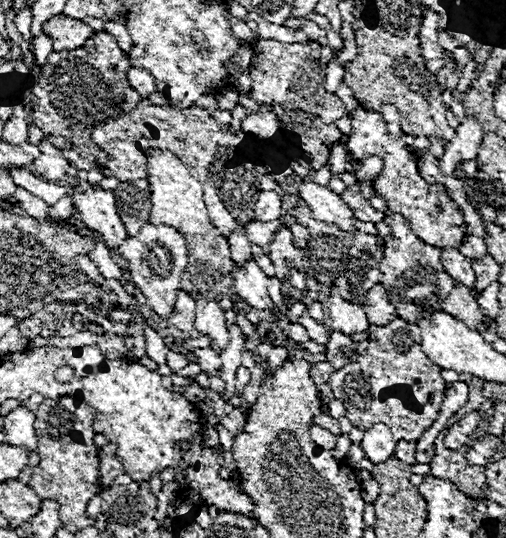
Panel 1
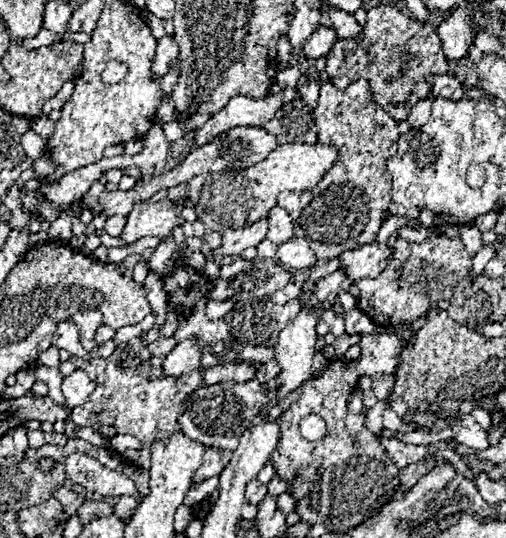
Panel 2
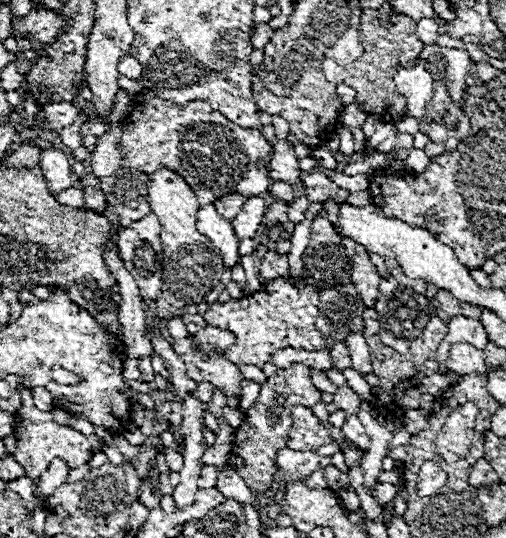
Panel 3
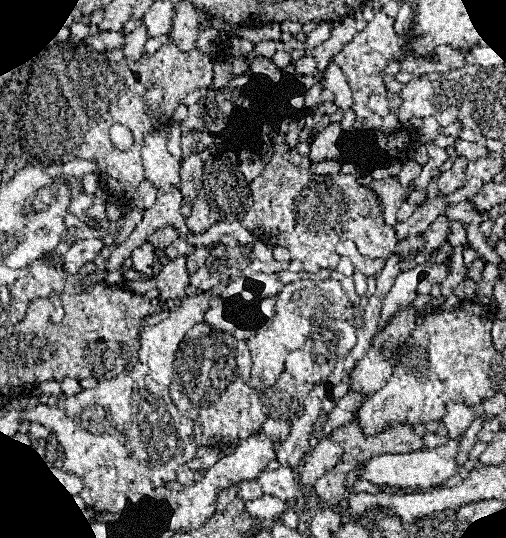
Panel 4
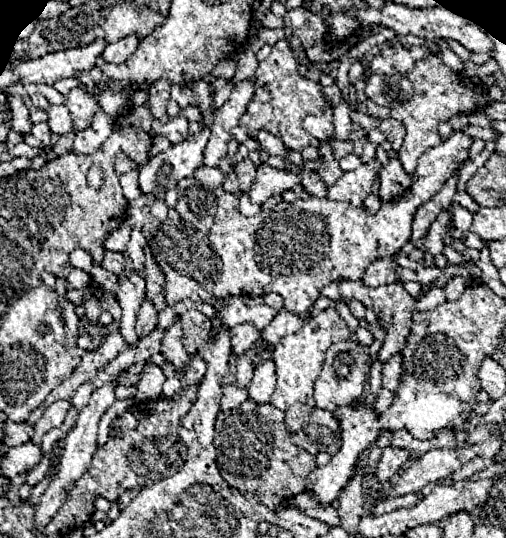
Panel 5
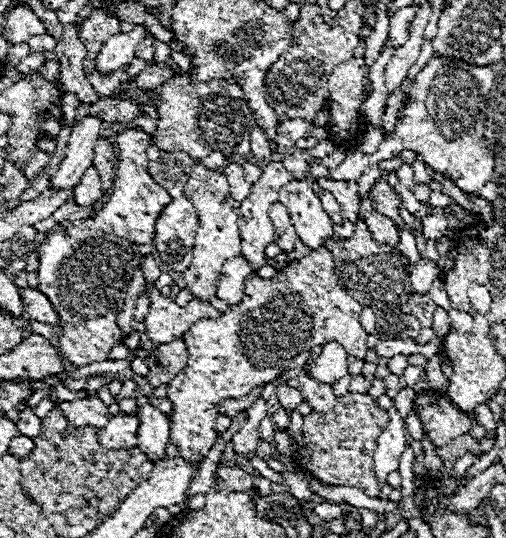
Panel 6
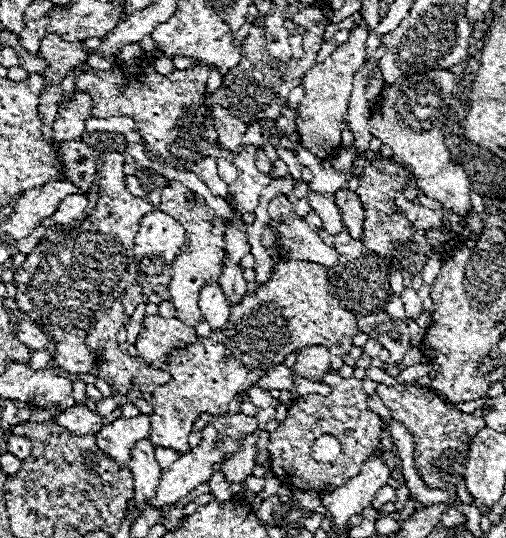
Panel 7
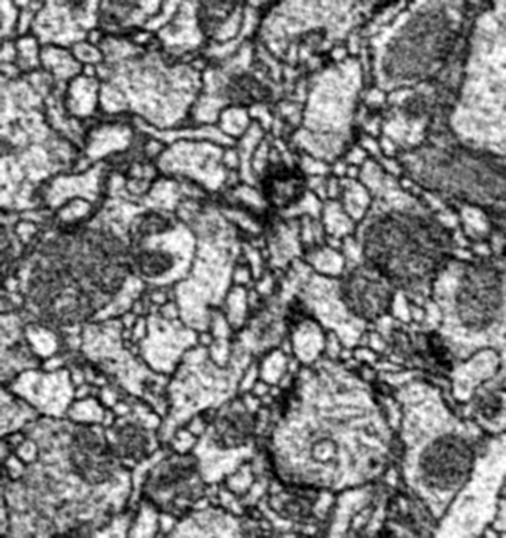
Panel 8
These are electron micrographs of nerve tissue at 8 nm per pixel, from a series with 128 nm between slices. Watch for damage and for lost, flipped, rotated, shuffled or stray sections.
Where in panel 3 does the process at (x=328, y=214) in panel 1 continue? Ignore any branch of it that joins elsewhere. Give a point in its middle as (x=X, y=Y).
(x=422, y=257)

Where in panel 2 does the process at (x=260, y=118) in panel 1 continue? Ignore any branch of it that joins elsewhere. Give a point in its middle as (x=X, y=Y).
(x=368, y=262)

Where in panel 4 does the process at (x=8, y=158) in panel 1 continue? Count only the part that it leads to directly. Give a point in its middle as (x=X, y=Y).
(x=248, y=490)

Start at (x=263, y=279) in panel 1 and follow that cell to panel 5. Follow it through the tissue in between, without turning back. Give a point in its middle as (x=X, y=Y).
(x=261, y=388)

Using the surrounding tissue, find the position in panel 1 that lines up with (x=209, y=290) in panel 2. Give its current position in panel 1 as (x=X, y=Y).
(x=292, y=300)

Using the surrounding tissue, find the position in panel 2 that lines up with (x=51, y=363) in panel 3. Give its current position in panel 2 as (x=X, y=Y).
(x=116, y=69)

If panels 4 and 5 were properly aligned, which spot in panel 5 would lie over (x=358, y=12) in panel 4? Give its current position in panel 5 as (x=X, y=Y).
(x=248, y=46)

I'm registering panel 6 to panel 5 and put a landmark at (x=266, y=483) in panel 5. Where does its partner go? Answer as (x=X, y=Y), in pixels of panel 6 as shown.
(x=188, y=104)

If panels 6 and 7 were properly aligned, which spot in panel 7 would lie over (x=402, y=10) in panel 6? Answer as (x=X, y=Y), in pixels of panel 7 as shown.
(x=368, y=12)

